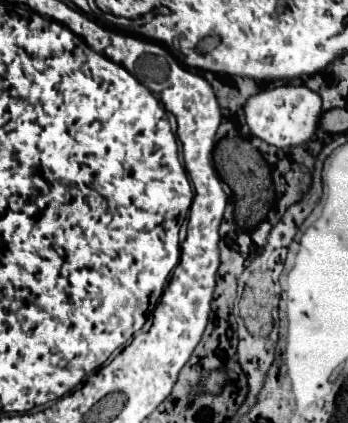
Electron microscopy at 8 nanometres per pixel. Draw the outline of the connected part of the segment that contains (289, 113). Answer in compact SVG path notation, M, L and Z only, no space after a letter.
M279 86L273 90L261 90L245 104L251 134L277 148L293 148L311 142L319 130L321 114L321 98L307 86Z

